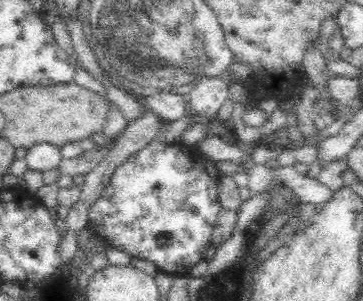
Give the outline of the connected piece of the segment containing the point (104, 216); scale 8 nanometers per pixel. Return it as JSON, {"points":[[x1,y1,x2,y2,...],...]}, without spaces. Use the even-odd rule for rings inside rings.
{"points":[[153,141,117,167,101,199,91,207,88,228,104,242,119,247,132,257,155,263,159,272,187,276,198,261,207,258,212,244,212,230,223,208,218,200,217,182,215,165,211,165,196,146,185,146,182,141,171,144]]}

